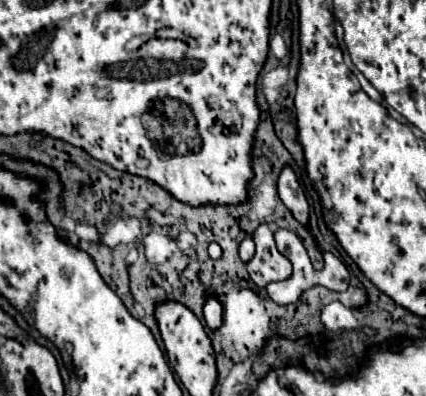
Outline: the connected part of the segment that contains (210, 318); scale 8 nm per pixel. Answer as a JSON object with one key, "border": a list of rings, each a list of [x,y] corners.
{"border":[[[207,291],[207,297],[205,301],[205,308],[203,308],[203,314],[205,314],[205,322],[209,328],[219,328],[221,326],[221,302],[213,291]]]}

